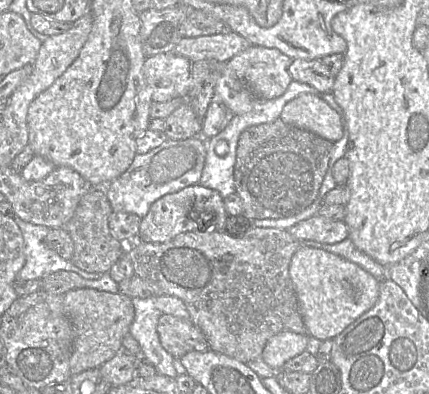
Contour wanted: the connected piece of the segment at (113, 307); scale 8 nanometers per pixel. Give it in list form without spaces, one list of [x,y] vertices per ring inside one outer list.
[[[87,287],[70,290],[63,297],[64,308],[74,330],[69,363],[71,374],[100,368],[123,348],[123,338],[130,332],[135,316],[132,298],[121,292],[111,293]]]

